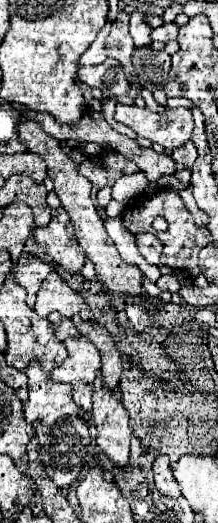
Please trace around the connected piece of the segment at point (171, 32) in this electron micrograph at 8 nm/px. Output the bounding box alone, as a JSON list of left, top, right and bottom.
[151,22,179,42]

